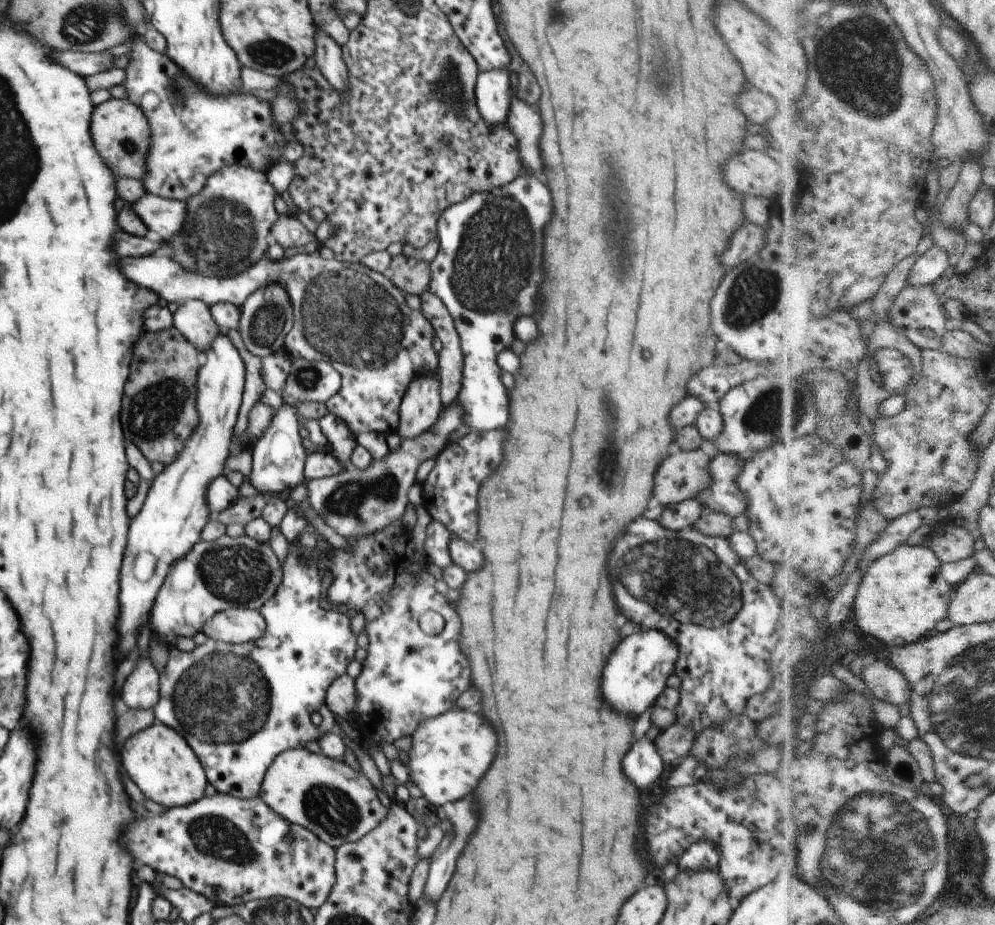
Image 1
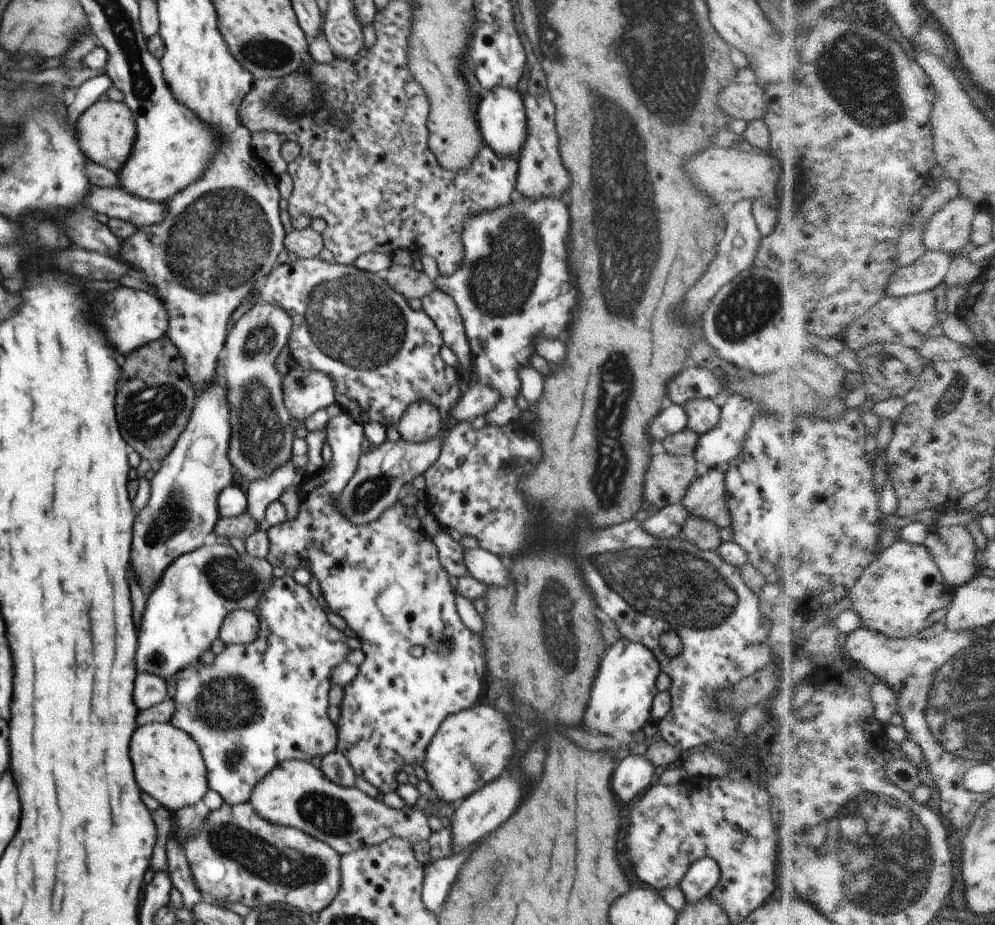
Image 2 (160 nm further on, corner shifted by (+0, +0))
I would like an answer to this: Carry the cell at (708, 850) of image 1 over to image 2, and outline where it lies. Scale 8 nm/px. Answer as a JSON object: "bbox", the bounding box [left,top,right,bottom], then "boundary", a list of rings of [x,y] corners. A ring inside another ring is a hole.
{"bbox":[679,857,720,903],"boundary":[[[702,857],[689,865],[679,888],[688,903],[697,903],[709,896],[711,890],[718,884],[720,875],[718,863],[710,857]]]}

